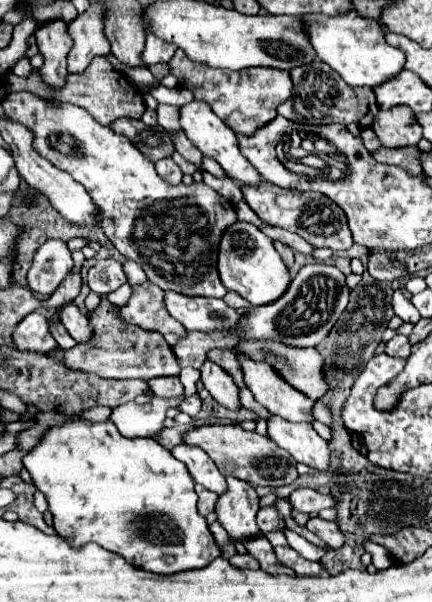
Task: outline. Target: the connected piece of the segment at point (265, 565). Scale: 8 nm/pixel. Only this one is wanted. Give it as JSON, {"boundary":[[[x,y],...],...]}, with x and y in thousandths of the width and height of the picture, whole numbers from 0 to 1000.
{"boundary":[[[595,889],[595,895],[567,895],[567,912],[600,929],[600,939],[613,952],[623,955],[646,955],[646,952],[664,952],[664,955],[683,955],[669,942],[655,942],[632,919],[627,902],[618,899],[613,889]]]}

